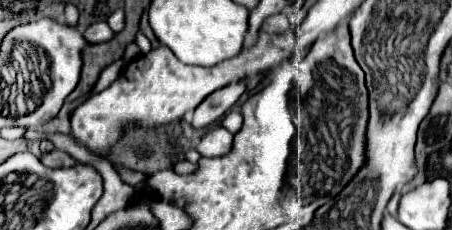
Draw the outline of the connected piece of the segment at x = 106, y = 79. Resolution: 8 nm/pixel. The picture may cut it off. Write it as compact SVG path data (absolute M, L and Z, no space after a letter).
M118 60L118 62L114 62L112 66L108 66L104 72L102 72L102 76L100 76L100 80L98 80L98 86L94 86L94 94L96 92L100 92L100 90L104 90L104 88L108 88L116 78L118 78L118 74L120 74L120 70L122 70L122 66L124 66L124 62L122 60Z

